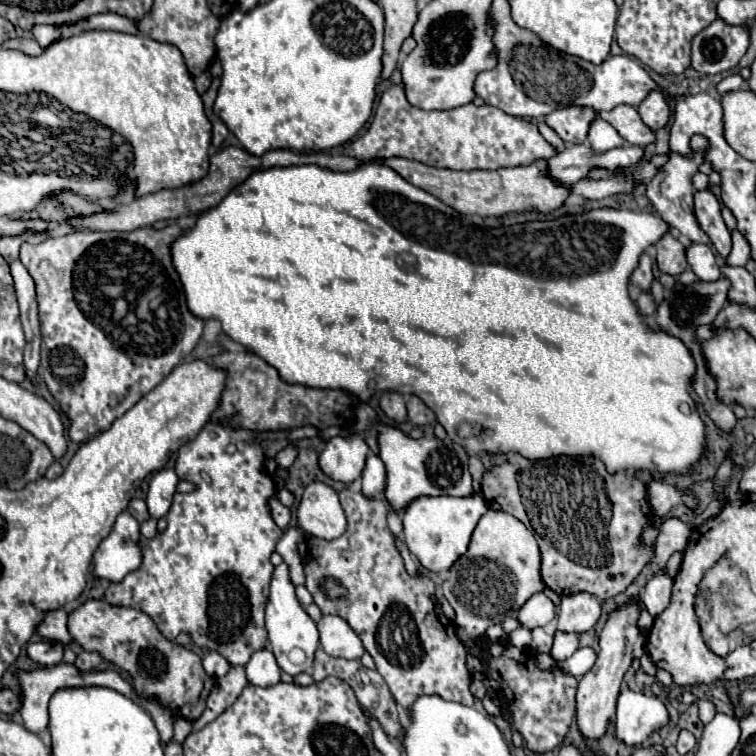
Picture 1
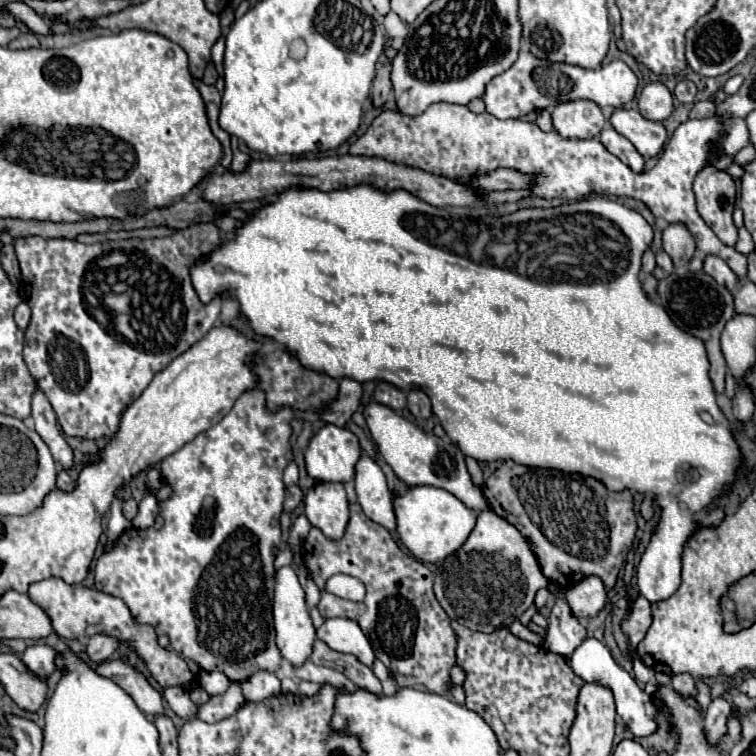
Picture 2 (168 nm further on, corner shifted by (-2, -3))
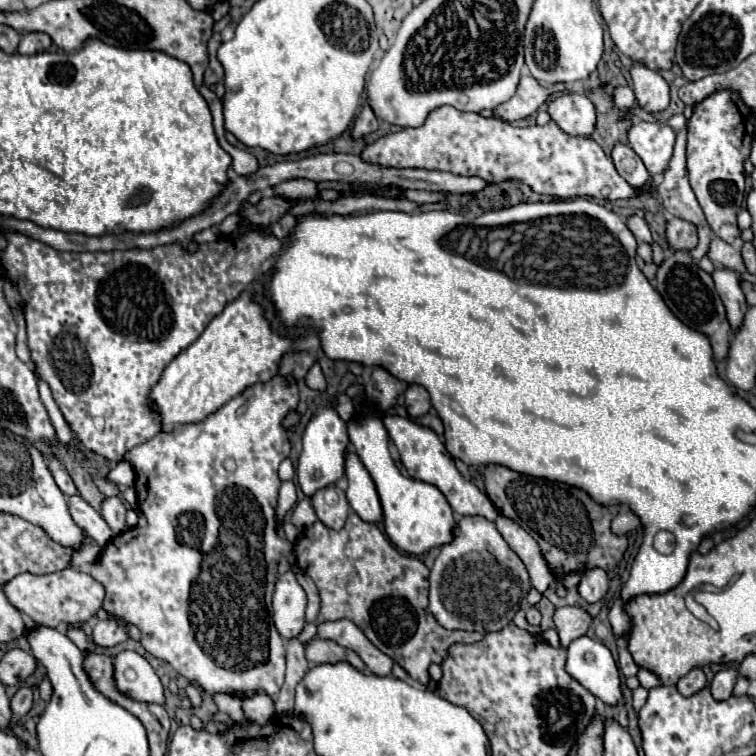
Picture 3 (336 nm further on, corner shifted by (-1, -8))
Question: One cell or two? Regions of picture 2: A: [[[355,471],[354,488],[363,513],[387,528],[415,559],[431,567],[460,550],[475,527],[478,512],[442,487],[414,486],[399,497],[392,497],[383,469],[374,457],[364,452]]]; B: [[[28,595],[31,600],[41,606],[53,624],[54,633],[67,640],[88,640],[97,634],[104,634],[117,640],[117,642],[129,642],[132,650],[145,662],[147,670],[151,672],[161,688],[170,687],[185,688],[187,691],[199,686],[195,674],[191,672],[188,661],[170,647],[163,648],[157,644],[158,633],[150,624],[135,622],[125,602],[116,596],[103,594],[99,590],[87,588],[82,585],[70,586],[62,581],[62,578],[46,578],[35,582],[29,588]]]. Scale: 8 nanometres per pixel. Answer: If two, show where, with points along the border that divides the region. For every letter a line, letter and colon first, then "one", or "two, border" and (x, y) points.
A: two, border (394, 497), (393, 510), (396, 521), (396, 536)
B: one

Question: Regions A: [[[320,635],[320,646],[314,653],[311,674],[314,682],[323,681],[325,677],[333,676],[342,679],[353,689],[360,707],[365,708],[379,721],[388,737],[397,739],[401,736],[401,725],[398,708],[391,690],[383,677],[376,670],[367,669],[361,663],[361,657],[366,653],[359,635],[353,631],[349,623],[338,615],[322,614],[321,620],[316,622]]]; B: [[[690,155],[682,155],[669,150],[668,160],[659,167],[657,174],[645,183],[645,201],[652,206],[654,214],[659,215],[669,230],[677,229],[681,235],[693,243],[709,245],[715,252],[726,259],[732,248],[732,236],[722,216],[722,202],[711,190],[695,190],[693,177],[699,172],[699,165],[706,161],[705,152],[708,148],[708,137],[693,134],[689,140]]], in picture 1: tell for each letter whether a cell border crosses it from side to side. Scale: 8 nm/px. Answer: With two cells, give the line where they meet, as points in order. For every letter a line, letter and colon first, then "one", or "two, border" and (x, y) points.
A: two, border (320, 645), (330, 656), (359, 660)
B: two, border (696, 190), (693, 194), (695, 218), (713, 247)

